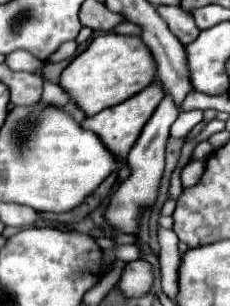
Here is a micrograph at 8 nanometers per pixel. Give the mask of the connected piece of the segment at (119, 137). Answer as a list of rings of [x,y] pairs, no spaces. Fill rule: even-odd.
[[[148,85],[140,93],[136,93],[134,97],[130,97],[130,99],[126,99],[126,101],[114,105],[114,107],[108,107],[108,109],[92,115],[92,117],[86,117],[80,125],[84,129],[88,129],[88,131],[94,131],[102,139],[102,143],[106,145],[106,149],[114,155],[116,161],[124,161],[126,155],[128,155],[128,151],[130,151],[130,147],[138,139],[142,127],[146,125],[146,121],[150,119],[150,115],[158,107],[160,99],[162,99],[162,91],[158,89],[158,85]]]

